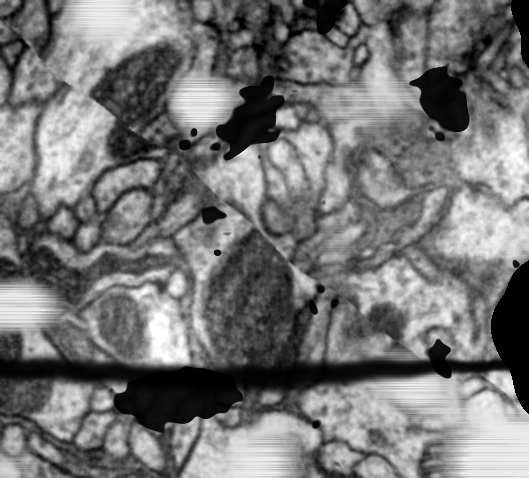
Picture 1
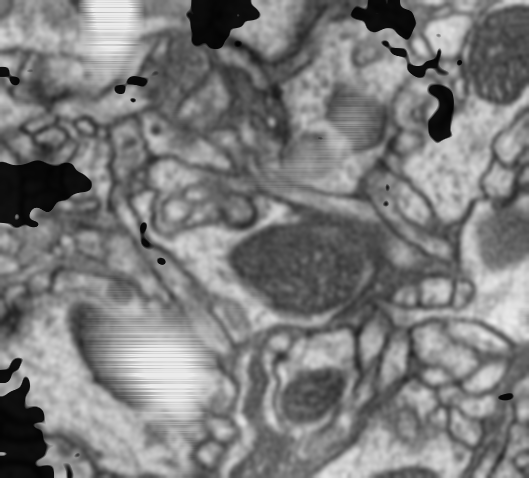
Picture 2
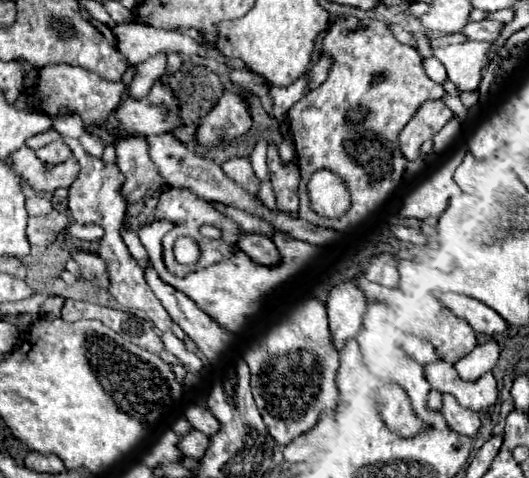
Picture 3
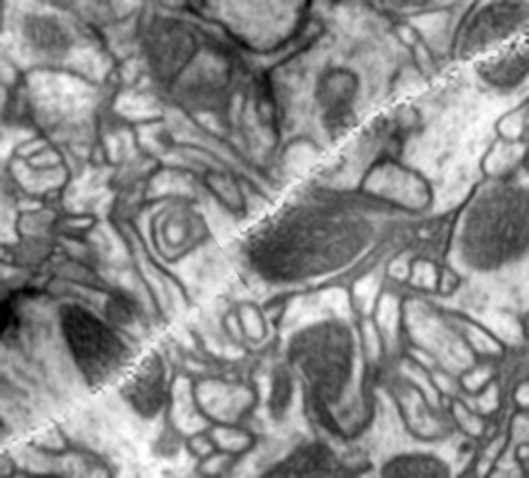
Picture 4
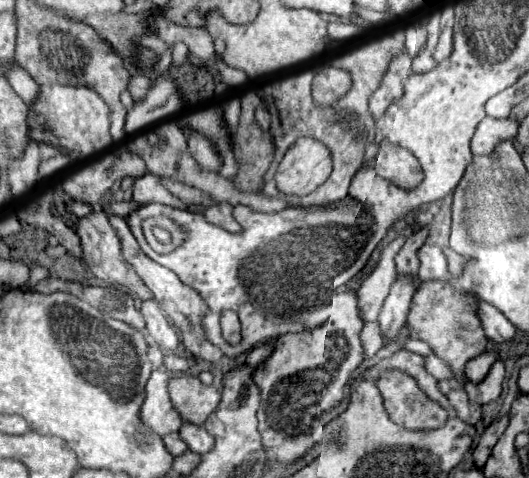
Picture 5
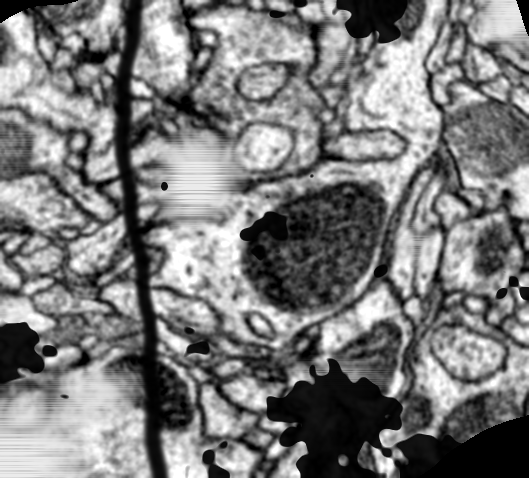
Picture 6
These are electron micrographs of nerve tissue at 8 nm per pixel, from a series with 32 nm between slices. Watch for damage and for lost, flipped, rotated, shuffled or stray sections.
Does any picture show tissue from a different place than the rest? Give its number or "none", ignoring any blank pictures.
none

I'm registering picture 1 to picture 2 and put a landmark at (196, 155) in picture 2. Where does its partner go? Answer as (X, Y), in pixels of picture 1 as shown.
(333, 175)

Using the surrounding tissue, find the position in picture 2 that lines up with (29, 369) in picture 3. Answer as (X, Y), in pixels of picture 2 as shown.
(13, 340)

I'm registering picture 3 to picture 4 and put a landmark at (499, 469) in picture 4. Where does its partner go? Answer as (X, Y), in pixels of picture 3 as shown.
(495, 470)

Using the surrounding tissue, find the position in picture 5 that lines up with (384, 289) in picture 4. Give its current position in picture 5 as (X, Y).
(392, 289)

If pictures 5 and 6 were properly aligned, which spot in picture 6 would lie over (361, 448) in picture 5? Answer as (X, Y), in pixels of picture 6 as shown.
(440, 416)

